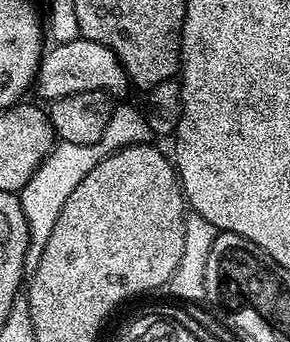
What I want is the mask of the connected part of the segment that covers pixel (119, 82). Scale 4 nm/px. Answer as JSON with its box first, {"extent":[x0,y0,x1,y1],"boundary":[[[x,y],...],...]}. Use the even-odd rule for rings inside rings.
{"extent":[34,38,130,102],"boundary":[[[83,38],[66,42],[65,45],[51,45],[40,57],[40,71],[36,74],[34,92],[41,96],[39,99],[44,102],[56,100],[59,96],[69,96],[79,92],[106,92],[113,98],[120,98],[124,91],[129,91],[130,81],[126,70],[120,62],[114,50],[102,46],[93,40]]]}

